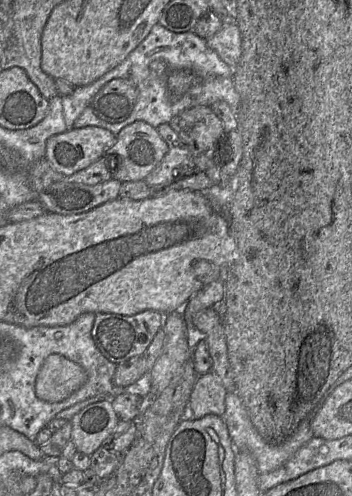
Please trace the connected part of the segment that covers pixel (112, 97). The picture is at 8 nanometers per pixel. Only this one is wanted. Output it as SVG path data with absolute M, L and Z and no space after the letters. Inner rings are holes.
M115 78L99 90L89 106L101 120L120 123L131 114L138 95L138 88L131 79Z

